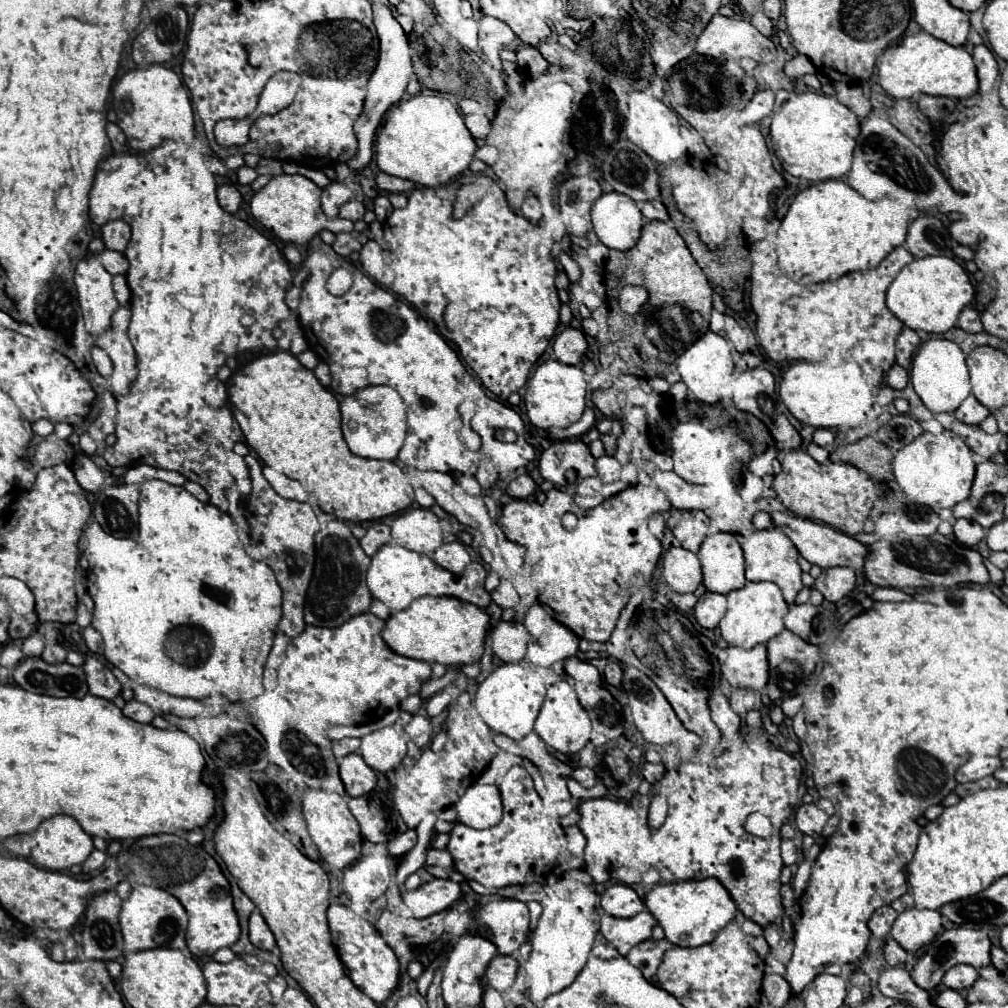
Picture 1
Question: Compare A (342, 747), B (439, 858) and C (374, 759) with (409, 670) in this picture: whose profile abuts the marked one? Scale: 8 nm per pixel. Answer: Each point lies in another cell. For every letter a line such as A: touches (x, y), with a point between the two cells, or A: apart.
A: touches (346, 737)
B: apart
C: touches (375, 729)

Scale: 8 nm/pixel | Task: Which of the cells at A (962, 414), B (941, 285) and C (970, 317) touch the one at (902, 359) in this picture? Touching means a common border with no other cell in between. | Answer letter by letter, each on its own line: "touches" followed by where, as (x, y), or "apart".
A: apart
B: touches (910, 327)
C: apart

